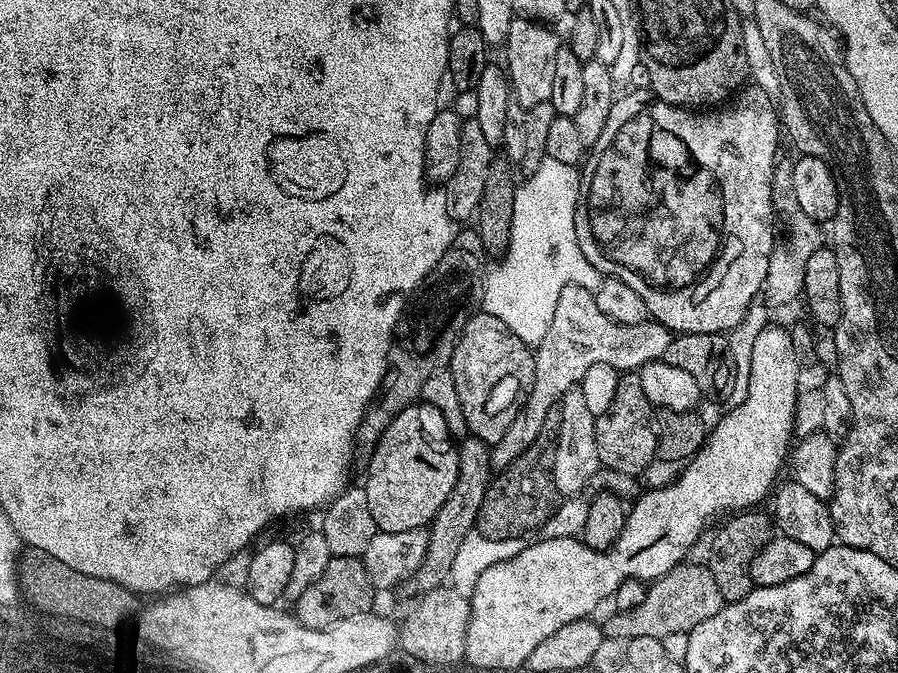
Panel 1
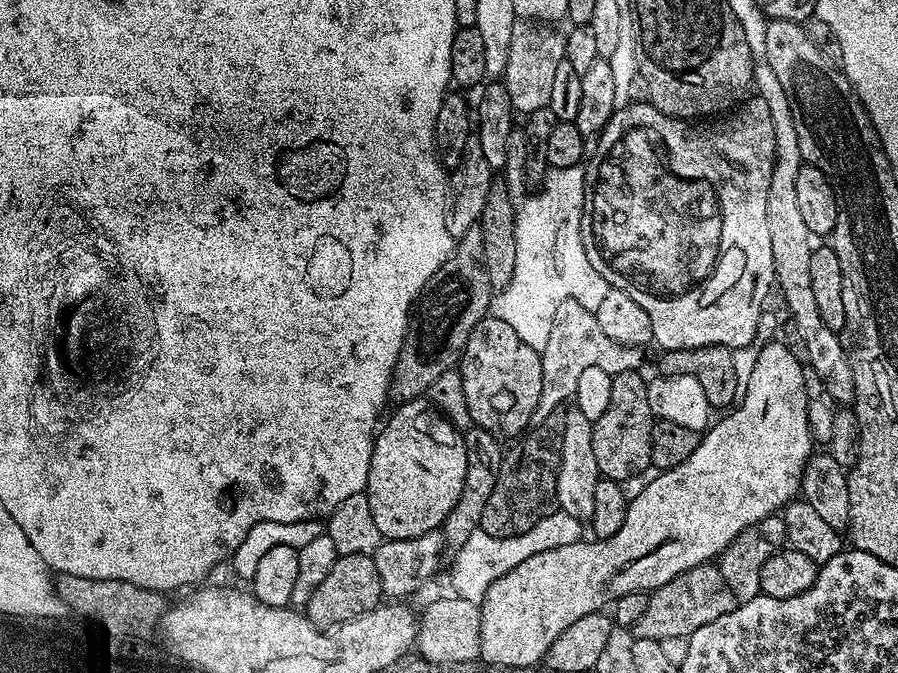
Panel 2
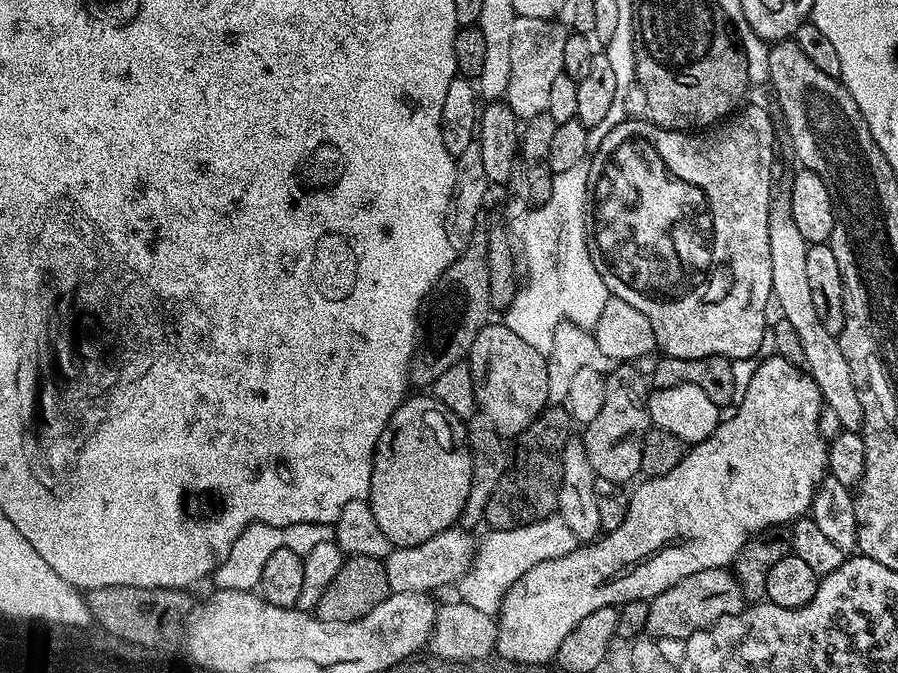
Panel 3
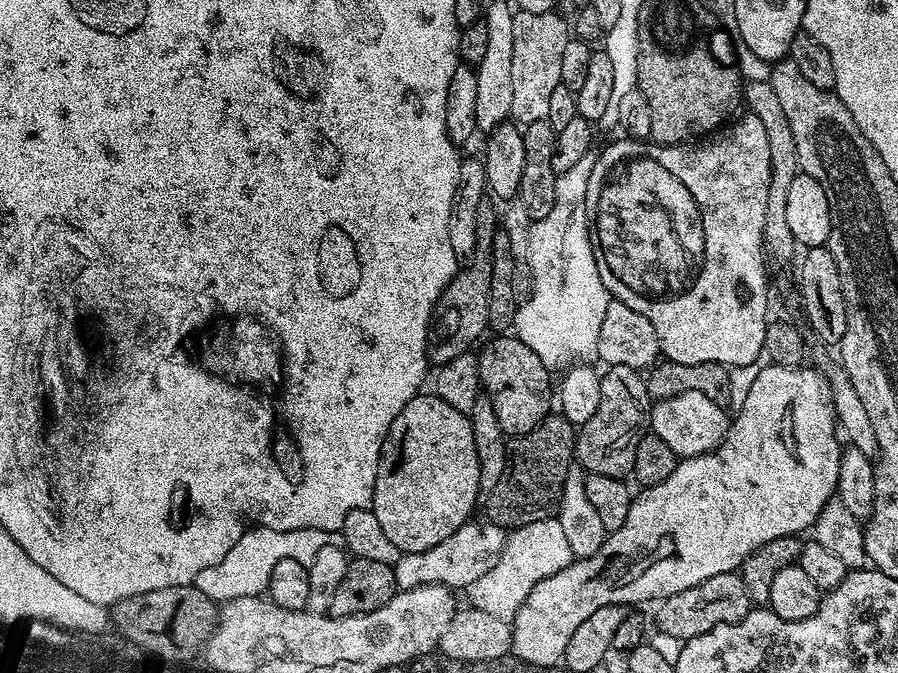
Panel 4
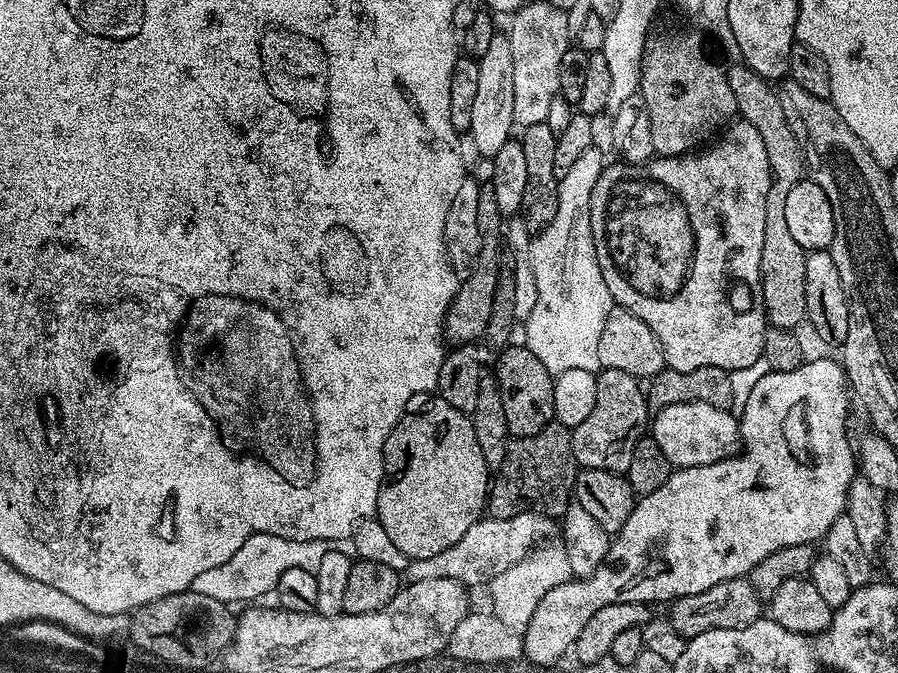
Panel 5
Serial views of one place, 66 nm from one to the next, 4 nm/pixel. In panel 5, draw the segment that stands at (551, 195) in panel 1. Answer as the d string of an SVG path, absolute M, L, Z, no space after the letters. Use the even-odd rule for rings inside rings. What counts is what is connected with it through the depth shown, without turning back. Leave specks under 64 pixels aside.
M592 147L586 150L586 154L582 154L582 158L578 158L578 162L574 162L574 166L570 166L570 170L566 170L564 176L558 180L558 214L554 214L554 222L550 222L550 226L546 226L538 233L532 241L532 253L530 259L534 266L534 277L538 288L538 302L530 314L528 320L523 321L524 336L526 339L526 347L534 354L534 358L538 358L538 362L542 362L542 366L546 366L546 370L553 374L565 372L566 370L589 370L590 368L590 336L588 340L588 307L592 304L592 299L596 296L596 321L594 322L597 329L606 326L606 318L610 314L610 310L614 307L614 301L610 294L610 286L606 286L606 278L600 276L600 267L598 266L598 254L594 250L594 238L592 237L592 227L590 226L590 196L594 194L594 186L598 186L598 178L602 174L602 170L606 167L605 153L598 151Z

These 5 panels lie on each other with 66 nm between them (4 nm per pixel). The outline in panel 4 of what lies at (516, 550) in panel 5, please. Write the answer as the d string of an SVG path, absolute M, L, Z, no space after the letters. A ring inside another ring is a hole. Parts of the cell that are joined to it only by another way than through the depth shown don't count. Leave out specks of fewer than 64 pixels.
M491 522L476 523L463 524L458 530L454 530L454 534L450 534L450 538L438 542L438 546L430 546L430 550L403 553L394 566L397 589L443 584L453 590L467 590L474 582L478 582L478 578L482 578L482 574L486 574L486 570L490 570L494 562L498 562L504 549L506 532Z

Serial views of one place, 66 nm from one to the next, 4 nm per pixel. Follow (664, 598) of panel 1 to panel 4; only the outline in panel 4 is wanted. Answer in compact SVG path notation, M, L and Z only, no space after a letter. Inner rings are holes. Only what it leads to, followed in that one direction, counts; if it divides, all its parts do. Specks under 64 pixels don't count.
M739 571L714 574L714 578L706 578L706 582L698 582L698 586L682 590L682 594L667 596L659 601L655 627L671 637L686 641L698 638L698 634L706 634L706 630L714 630L714 626L719 624L733 624L746 618L753 607L746 582L742 582Z

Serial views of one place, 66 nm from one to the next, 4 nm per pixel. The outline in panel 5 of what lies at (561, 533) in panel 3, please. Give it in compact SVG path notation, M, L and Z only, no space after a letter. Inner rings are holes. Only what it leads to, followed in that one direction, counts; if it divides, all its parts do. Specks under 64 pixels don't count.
M544 542L533 548L526 558L510 566L510 570L502 570L502 574L498 574L498 578L487 585L486 591L492 599L490 611L509 630L523 634L530 618L534 618L534 610L538 610L538 602L542 602L542 598L546 598L546 594L550 594L554 586L562 586L562 582L573 579L570 558L566 558L563 543L548 543L552 542Z

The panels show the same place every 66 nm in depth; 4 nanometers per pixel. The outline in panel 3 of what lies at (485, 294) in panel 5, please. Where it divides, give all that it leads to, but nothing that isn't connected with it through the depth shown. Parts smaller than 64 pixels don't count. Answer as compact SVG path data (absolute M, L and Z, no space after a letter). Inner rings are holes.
M477 223L472 232L470 246L453 259L450 267L436 279L436 284L424 301L418 317L419 347L412 354L410 380L417 389L427 389L438 374L455 364L467 361L470 346L478 338L478 330L489 323L490 274L486 262L488 245L488 224Z

